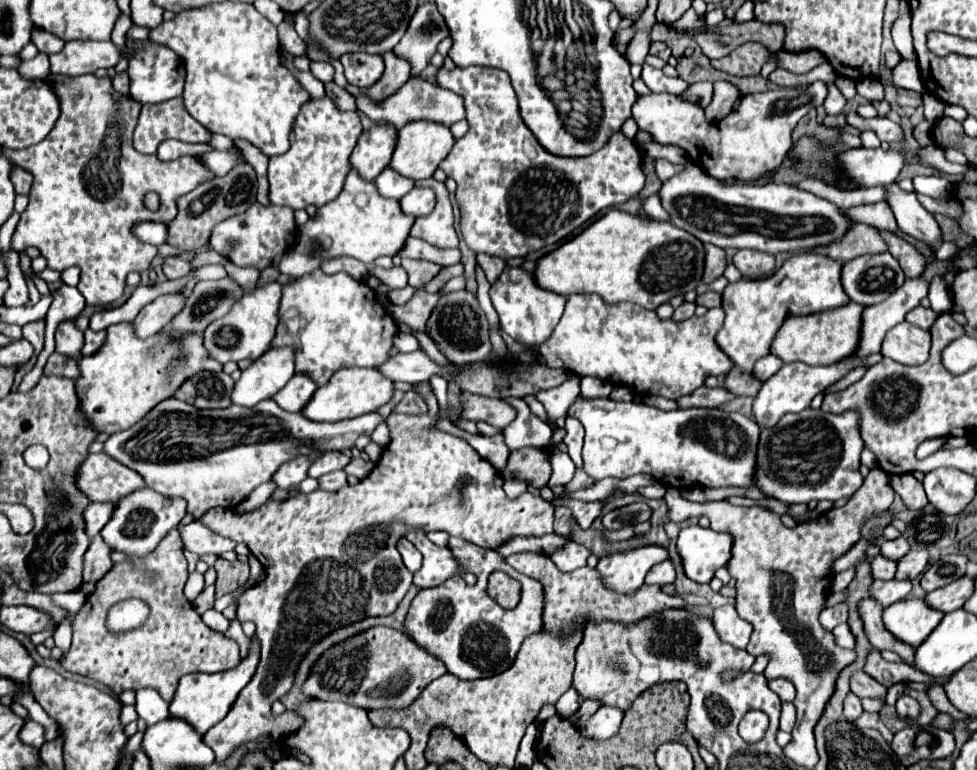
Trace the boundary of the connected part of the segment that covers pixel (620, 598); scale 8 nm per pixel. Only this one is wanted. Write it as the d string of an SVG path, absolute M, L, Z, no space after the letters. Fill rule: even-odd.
M515 553L505 557L505 561L517 569L519 573L525 573L533 579L537 579L543 585L545 593L545 605L543 605L543 631L551 635L563 635L569 637L583 629L589 621L613 621L613 623L639 623L647 617L655 617L665 609L685 609L687 603L681 597L671 597L659 591L657 585L643 585L637 595L625 597L619 593L609 593L601 585L601 579L597 577L595 569L581 567L571 573L563 573L555 567L555 563L547 555L539 553Z

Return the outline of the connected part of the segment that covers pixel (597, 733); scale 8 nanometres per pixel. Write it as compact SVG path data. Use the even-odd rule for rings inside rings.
M599 707L599 711L581 727L581 735L585 739L597 739L597 741L611 739L619 729L621 719L623 719L623 715L619 715L617 709Z

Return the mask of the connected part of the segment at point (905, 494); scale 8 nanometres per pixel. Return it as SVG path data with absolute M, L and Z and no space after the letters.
M893 475L891 477L891 487L893 487L895 493L901 495L903 503L909 509L921 509L929 503L927 497L925 497L923 485L913 475Z

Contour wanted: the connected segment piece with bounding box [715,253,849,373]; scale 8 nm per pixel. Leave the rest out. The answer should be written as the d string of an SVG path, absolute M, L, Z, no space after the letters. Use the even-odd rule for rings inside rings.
M797 253L783 263L783 267L765 281L737 281L723 291L725 325L715 341L721 351L741 371L751 371L755 361L769 353L771 341L789 315L811 315L827 309L837 309L849 303L841 287L841 261L833 261L815 253Z

